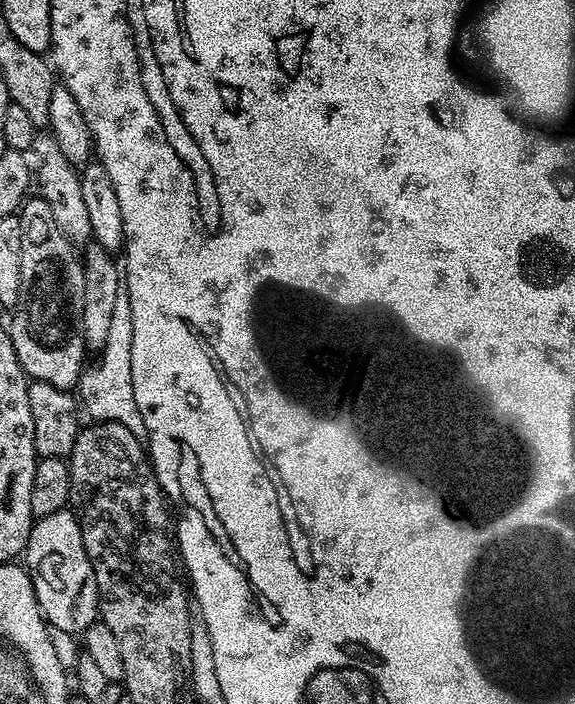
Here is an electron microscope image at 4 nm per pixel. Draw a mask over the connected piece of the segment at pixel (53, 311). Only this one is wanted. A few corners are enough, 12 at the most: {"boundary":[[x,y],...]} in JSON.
{"boundary":[[25,200],[12,345],[25,376],[72,390],[86,367],[84,261]]}

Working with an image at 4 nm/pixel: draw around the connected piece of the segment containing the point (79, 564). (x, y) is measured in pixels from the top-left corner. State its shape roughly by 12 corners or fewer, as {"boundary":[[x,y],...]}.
{"boundary":[[72,511],[36,520],[22,560],[51,627],[97,623],[98,586]]}

